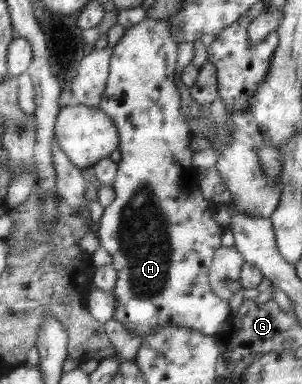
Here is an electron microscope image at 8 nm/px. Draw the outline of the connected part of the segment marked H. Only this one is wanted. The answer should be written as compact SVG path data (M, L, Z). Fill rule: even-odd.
M145 18L139 23L125 29L125 33L118 43L112 49L110 57L109 75L106 88L100 101L99 108L111 118L114 127L118 132L119 150L122 159L117 164L117 174L111 185L116 193L113 202L104 209L100 222L95 225L98 232L99 244L102 249L109 253L113 258L114 270L118 279L114 290L111 292L114 296L114 320L124 324L126 330L136 332L140 338L144 339L148 334L152 334L158 328L164 326L178 326L180 328L190 328L200 334L213 336L220 332L230 315L229 301L219 299L218 296L210 290L208 280L209 268L211 266L215 250L221 248L221 238L224 228L212 218L217 206L211 201L202 197L199 188L199 178L202 175L202 169L192 166L192 157L194 150L193 133L189 130L187 121L181 112L180 92L174 81L176 77L176 63L178 63L178 44L170 36L168 20L162 18Z

